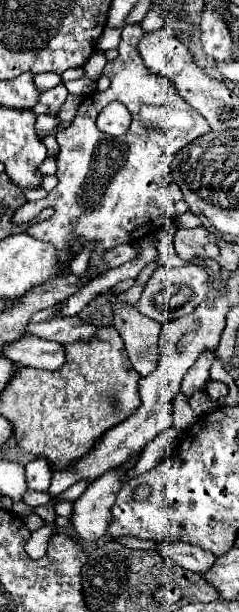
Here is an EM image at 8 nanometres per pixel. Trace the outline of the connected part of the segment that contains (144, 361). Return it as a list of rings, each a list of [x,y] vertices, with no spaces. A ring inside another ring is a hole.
[[[116,293],[110,295],[114,327],[120,333],[128,357],[140,375],[148,375],[158,367],[158,335],[160,323],[138,313],[136,305],[122,303]]]

